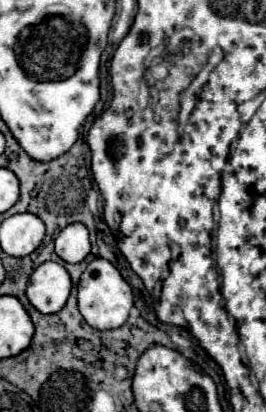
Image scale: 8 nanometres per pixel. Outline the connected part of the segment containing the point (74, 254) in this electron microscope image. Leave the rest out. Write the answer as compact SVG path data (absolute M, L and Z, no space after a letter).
M71 224L63 228L55 240L55 252L59 258L65 262L77 264L81 262L89 252L91 252L91 242L89 242L89 232L85 224Z

